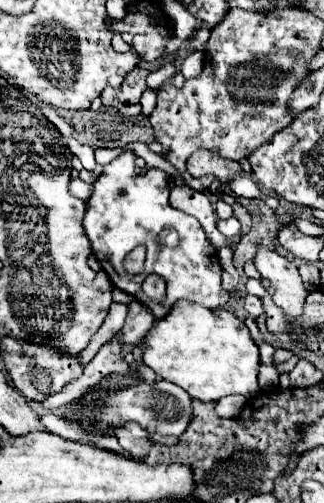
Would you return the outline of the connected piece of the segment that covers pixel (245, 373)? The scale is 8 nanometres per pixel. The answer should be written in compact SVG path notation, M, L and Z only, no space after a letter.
M190 302L174 304L172 312L146 334L142 360L160 378L182 386L192 398L202 402L216 402L232 394L242 394L244 398L260 394L260 350L246 324L222 308L208 310Z

